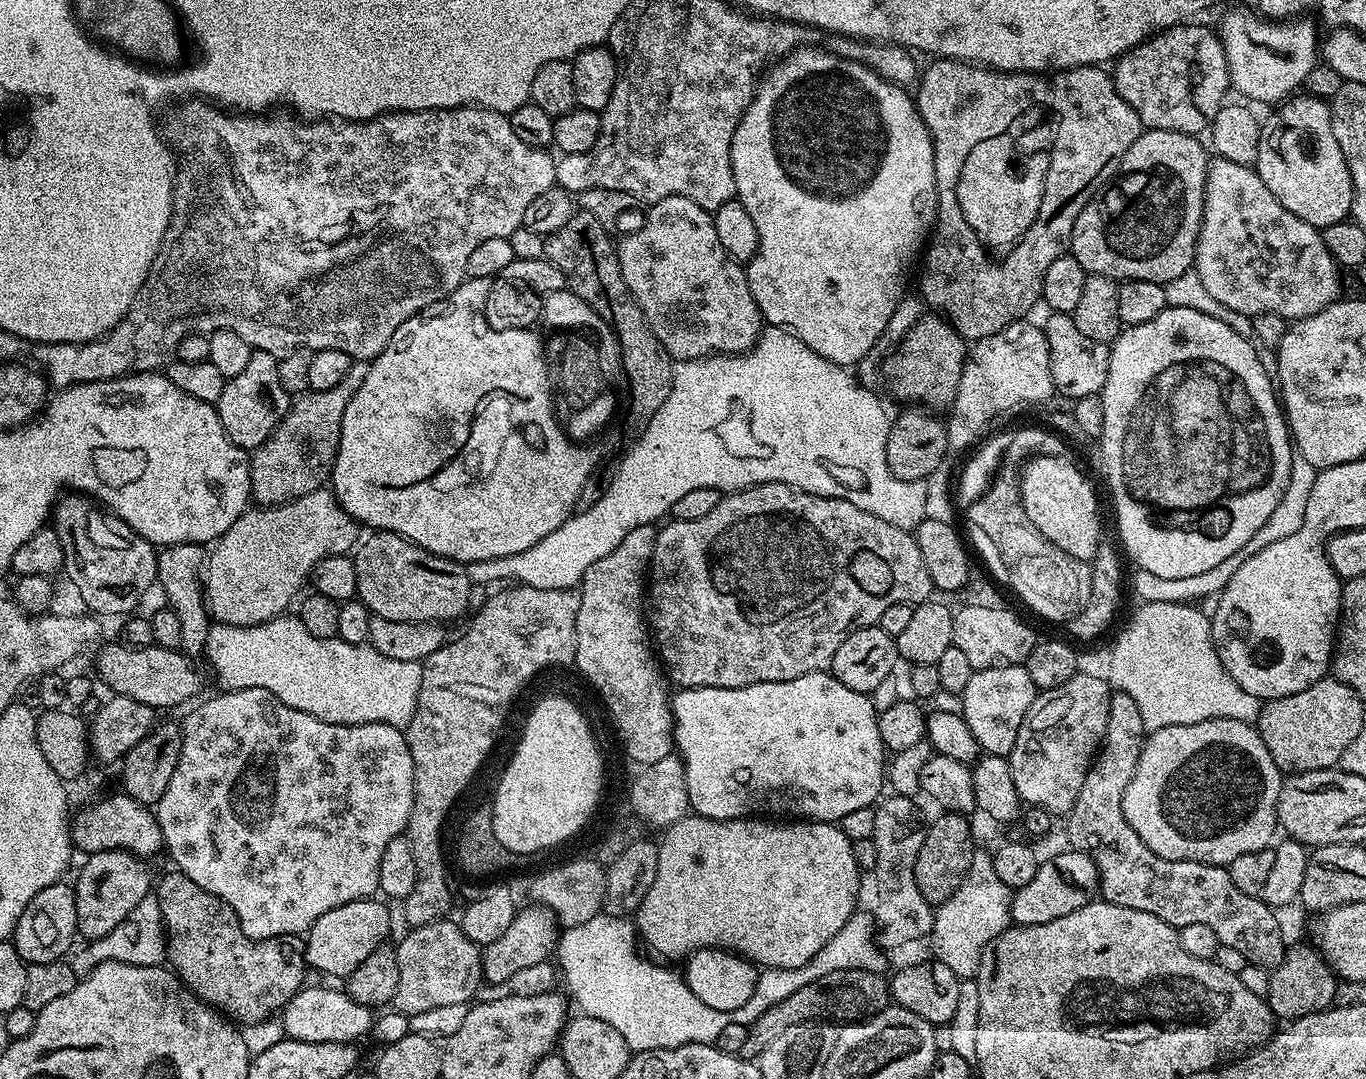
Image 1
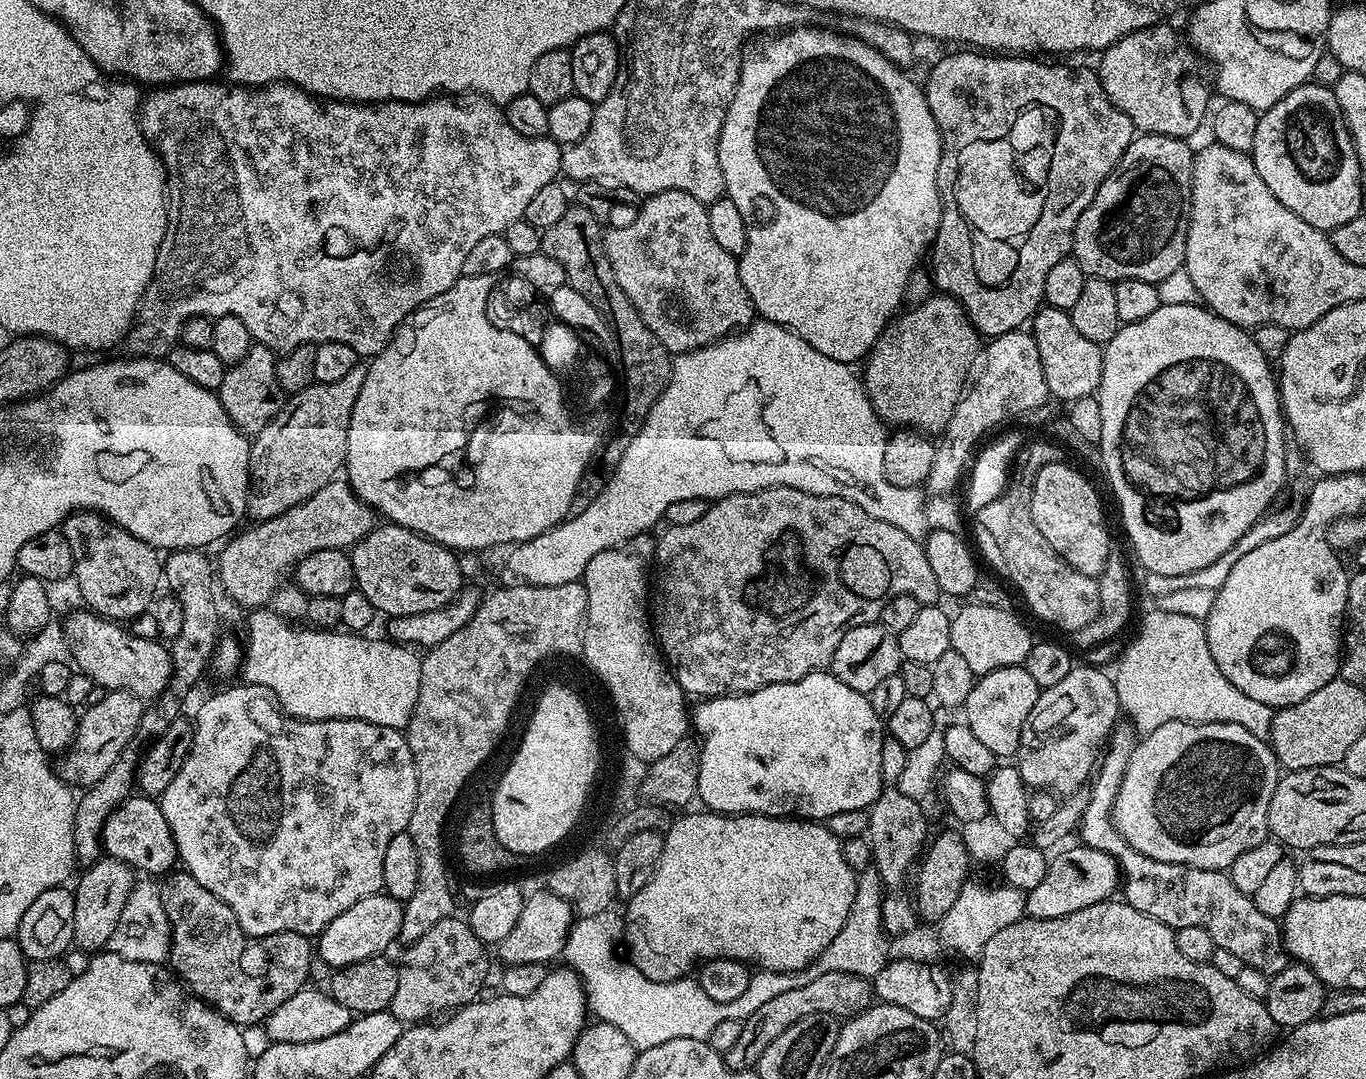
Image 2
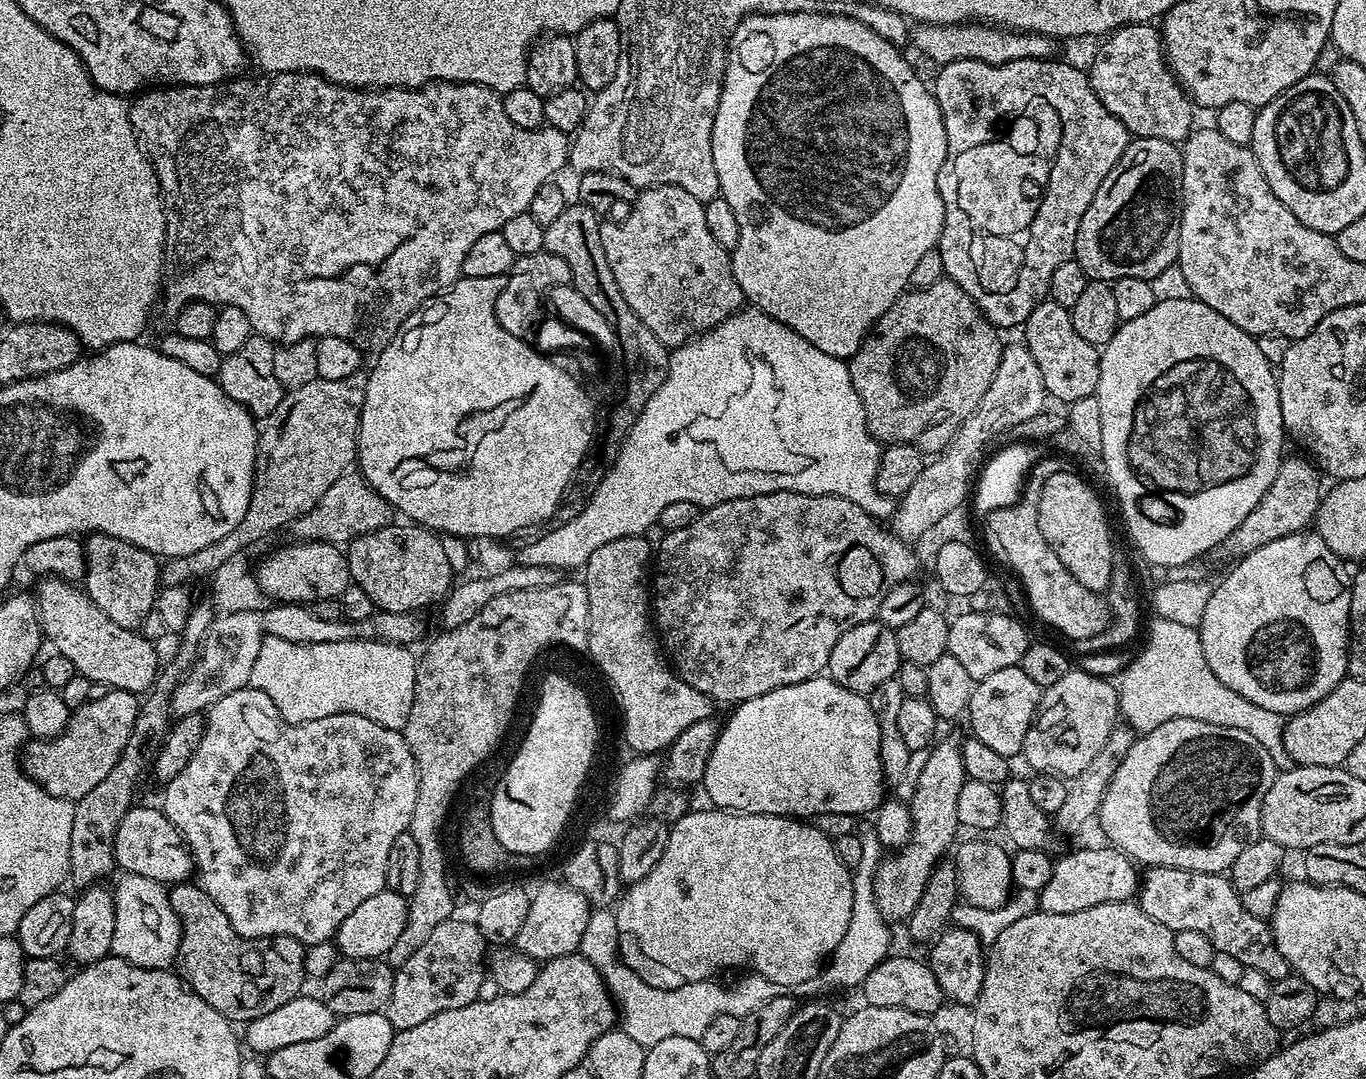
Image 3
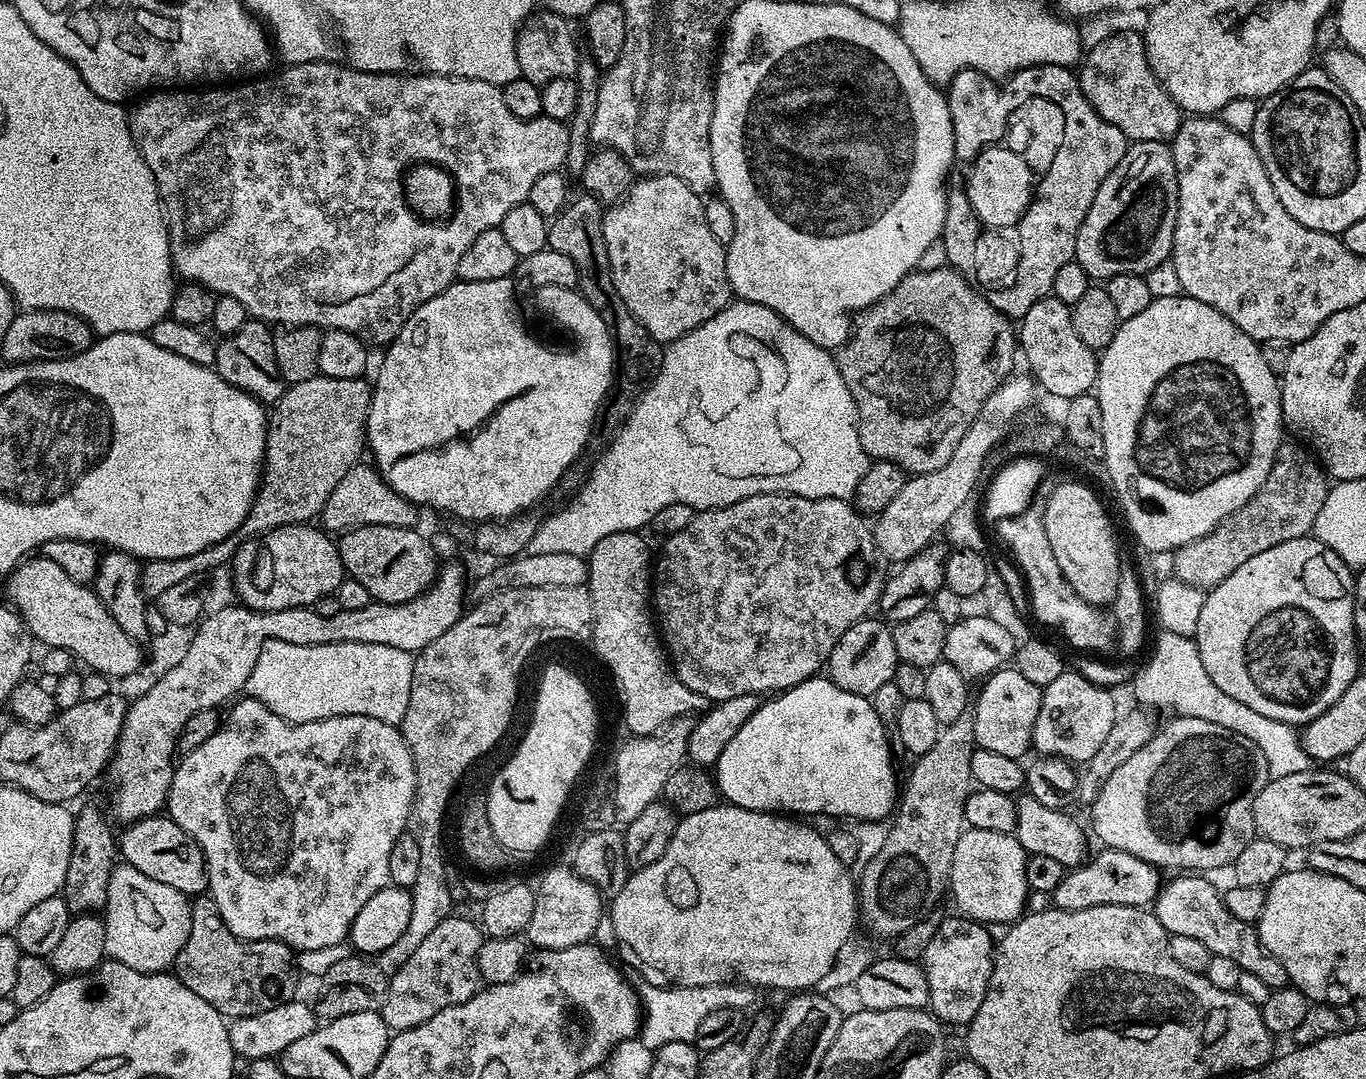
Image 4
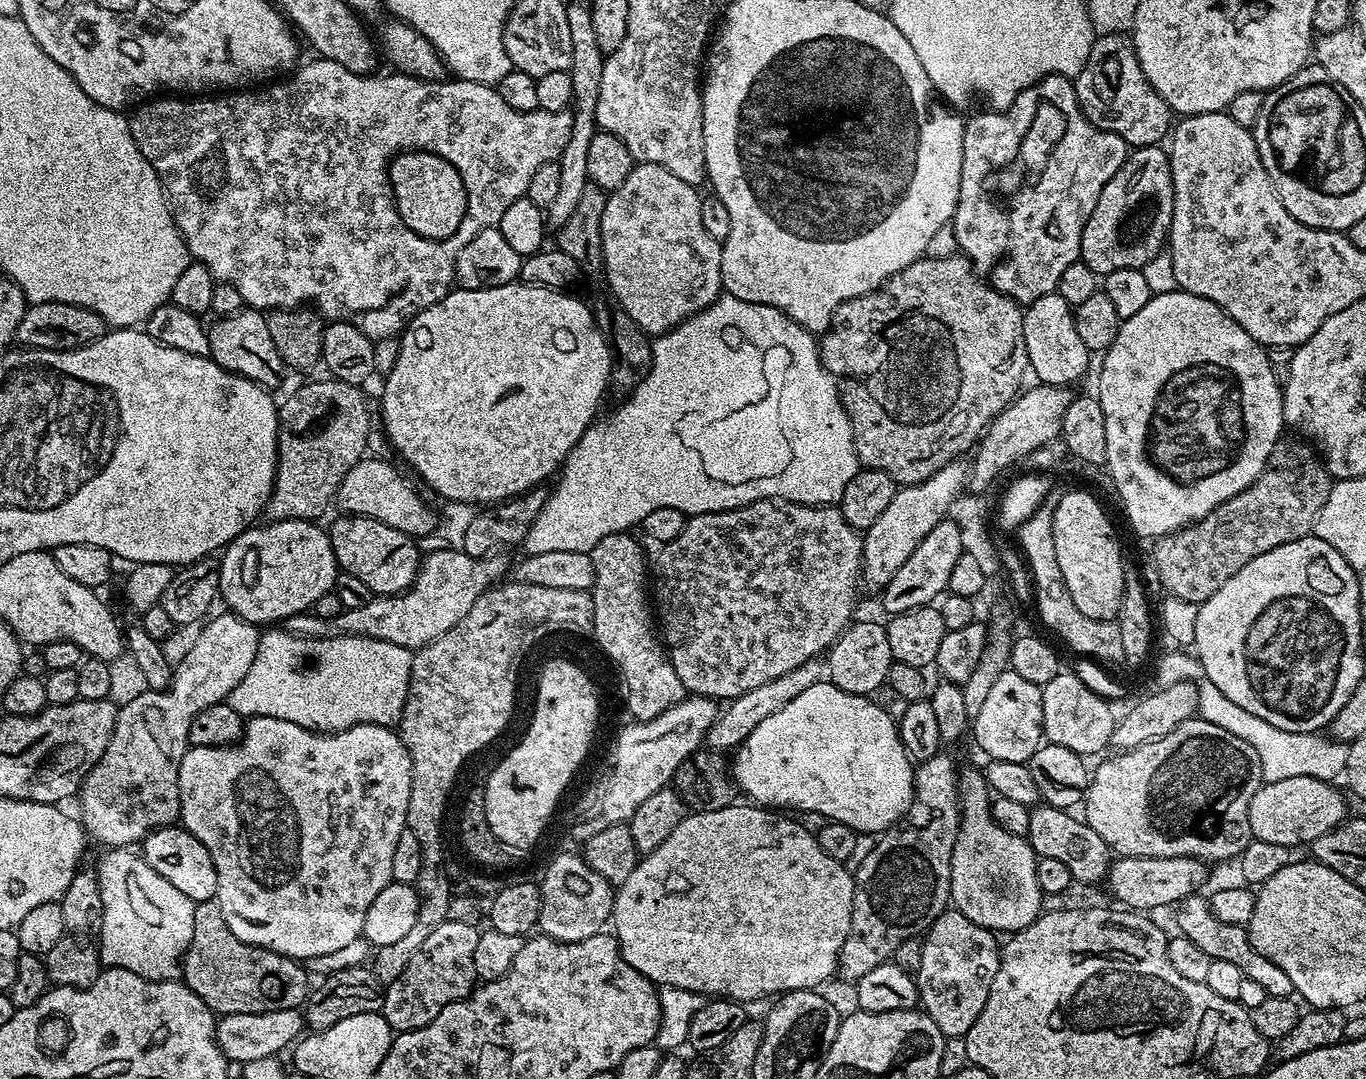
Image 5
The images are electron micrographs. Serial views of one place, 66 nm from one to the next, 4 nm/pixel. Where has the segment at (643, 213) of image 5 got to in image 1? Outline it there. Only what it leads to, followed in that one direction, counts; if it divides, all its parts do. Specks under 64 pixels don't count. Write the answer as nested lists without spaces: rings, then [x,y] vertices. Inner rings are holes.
[[[685,196],[662,198],[655,201],[649,208],[652,209],[645,214],[640,228],[634,229],[624,241],[619,241],[616,244],[616,253],[618,254],[618,266],[622,270],[622,278],[630,290],[630,294],[638,302],[638,306],[644,315],[644,320],[650,326],[650,330],[654,330],[658,342],[662,342],[662,346],[672,355],[673,361],[676,362],[681,360],[703,360],[706,356],[718,356],[721,354],[735,356],[741,352],[749,352],[756,345],[756,341],[760,339],[762,317],[758,310],[758,302],[754,302],[754,294],[750,294],[747,271],[742,267],[741,261],[732,257],[722,246],[722,242],[718,242],[718,230],[714,230],[714,222],[712,221],[713,213],[708,212],[694,202],[690,202],[690,198]]]

